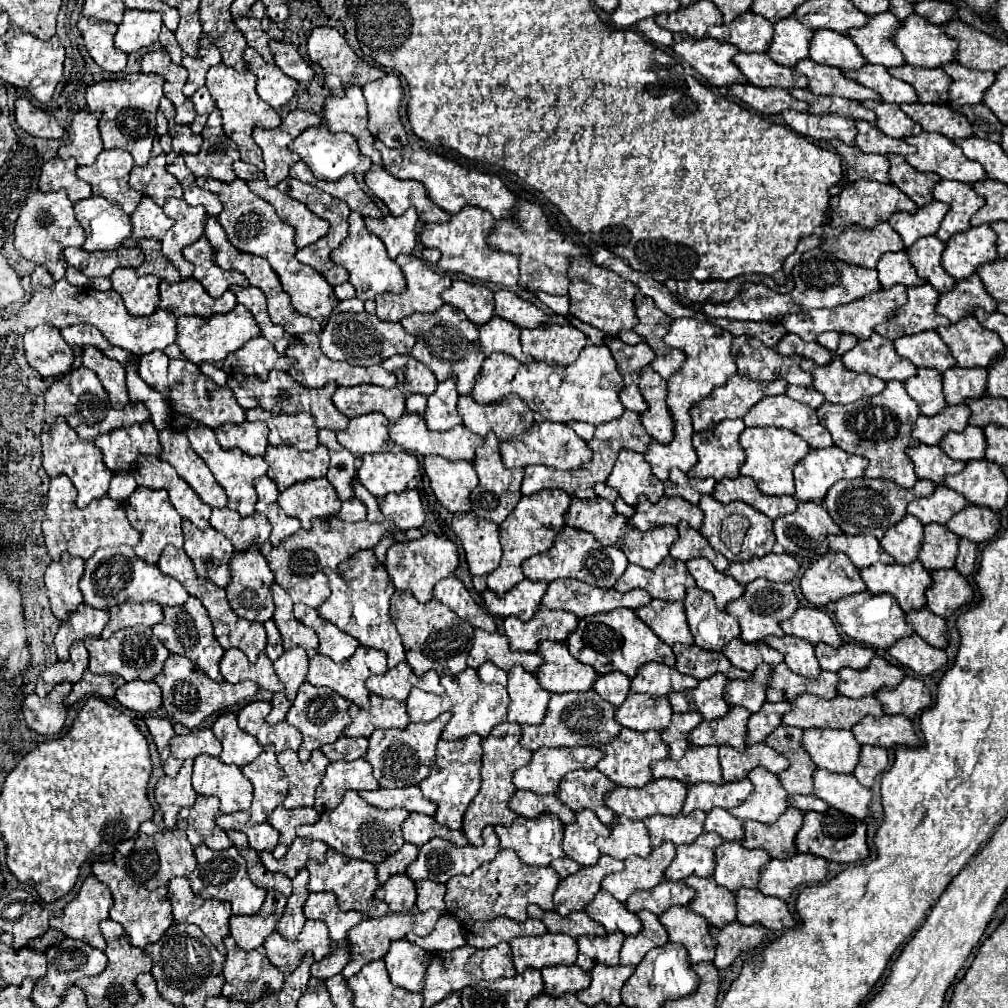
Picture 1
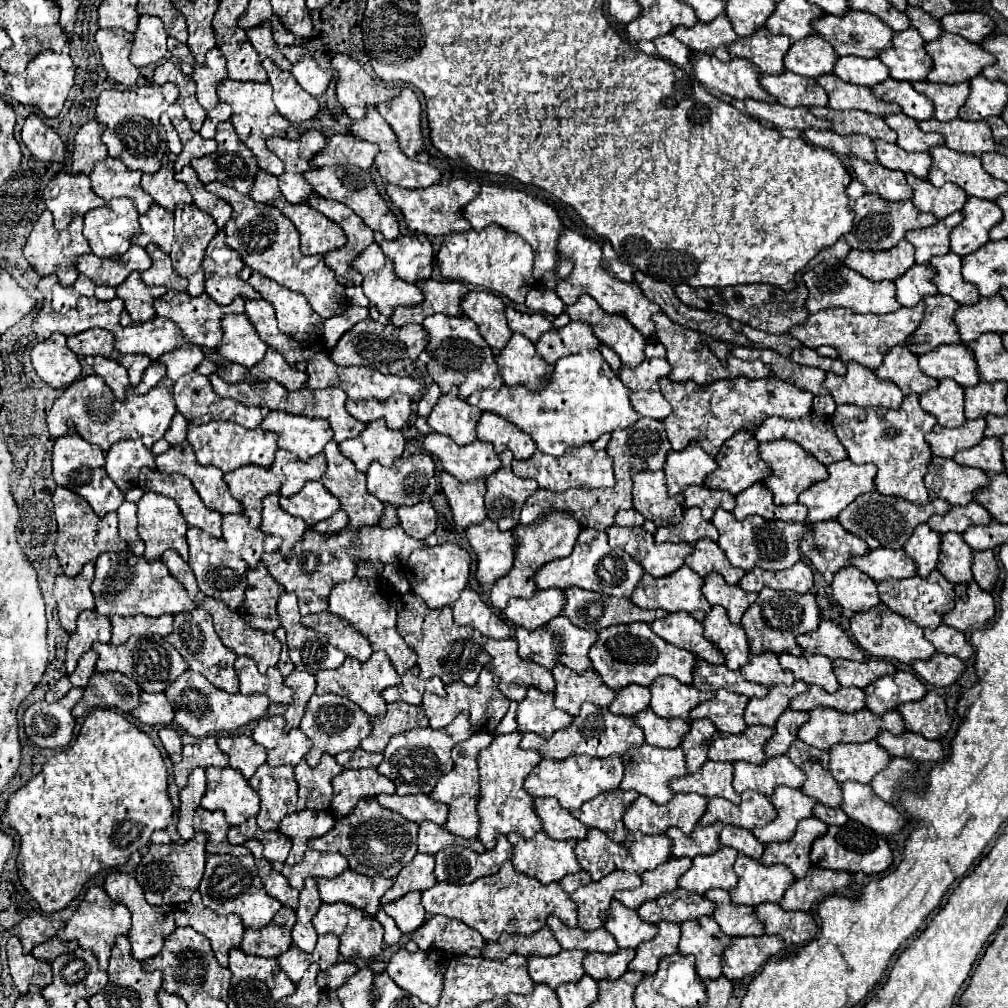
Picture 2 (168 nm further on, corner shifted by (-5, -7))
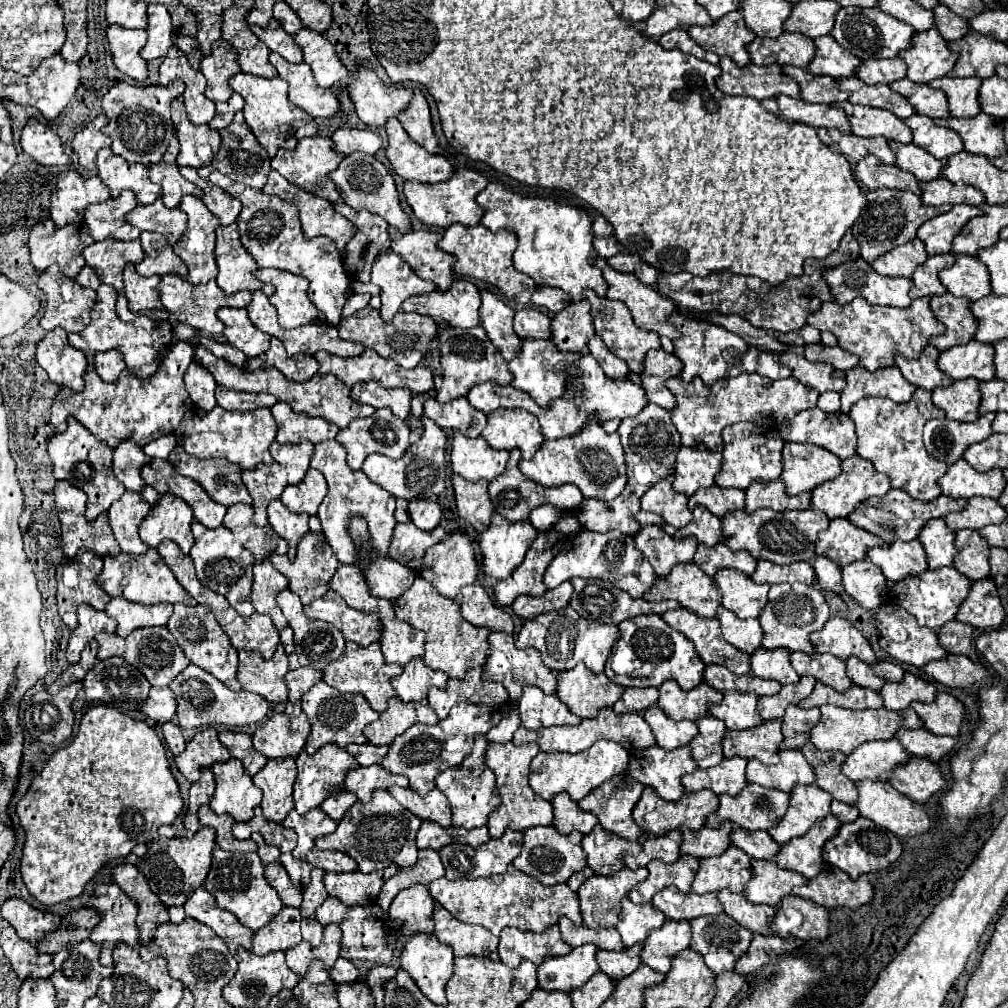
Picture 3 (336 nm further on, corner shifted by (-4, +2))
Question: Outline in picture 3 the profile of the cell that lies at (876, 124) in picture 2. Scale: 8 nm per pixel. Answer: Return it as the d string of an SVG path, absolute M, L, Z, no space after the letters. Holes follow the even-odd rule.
M849 101L837 103L837 107L841 107L847 113L849 121L853 125L853 133L859 137L883 135L889 141L899 141L899 143L913 141L913 133L909 131L909 127L899 117L895 117L891 111L853 105Z

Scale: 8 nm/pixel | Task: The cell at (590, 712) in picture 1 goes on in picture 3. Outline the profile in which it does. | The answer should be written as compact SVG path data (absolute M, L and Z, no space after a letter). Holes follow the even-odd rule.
M603 707L599 711L599 715L595 719L583 719L581 725L577 727L569 727L569 725L563 725L563 727L543 727L543 729L537 729L537 731L529 731L525 727L519 727L513 735L513 743L515 745L525 745L525 743L537 743L541 751L545 753L551 753L551 751L567 751L567 753L577 753L577 751L583 751L587 747L591 747L593 743L601 741L601 739L607 739L607 741L617 741L621 743L629 753L635 751L635 749L645 749L645 747L651 747L655 745L655 737L649 729L649 725L645 723L643 715L641 713L625 713L625 715L617 715L613 709L609 707Z

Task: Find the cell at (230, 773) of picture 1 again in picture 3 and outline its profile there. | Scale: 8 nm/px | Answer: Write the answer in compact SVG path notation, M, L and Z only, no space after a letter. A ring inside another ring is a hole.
M229 759L211 767L215 773L217 789L211 799L215 813L227 813L235 821L253 819L253 809L261 803L261 789L253 785L251 775L243 769L243 763Z

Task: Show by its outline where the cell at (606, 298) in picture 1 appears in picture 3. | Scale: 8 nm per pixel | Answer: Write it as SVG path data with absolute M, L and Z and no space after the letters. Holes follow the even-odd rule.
M585 291L585 299L591 303L591 317L593 317L593 327L597 331L597 335L603 339L603 343L609 347L611 353L615 353L619 359L623 359L629 369L633 373L641 373L643 371L643 359L647 355L649 349L659 349L661 343L659 343L659 335L653 333L653 331L645 331L645 329L639 329L631 315L629 315L629 309L625 307L625 303L621 301L611 301L611 299L601 299L597 297L593 291Z

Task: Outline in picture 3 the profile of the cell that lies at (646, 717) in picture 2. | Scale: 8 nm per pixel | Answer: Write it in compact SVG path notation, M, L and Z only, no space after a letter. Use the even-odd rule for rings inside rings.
M657 705L647 709L643 717L655 735L657 745L663 749L677 749L689 745L689 741L697 735L697 725L693 721L673 721Z

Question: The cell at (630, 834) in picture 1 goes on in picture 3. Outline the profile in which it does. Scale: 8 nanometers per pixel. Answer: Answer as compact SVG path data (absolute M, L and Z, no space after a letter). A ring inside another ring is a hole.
M673 829L671 833L663 835L663 837L649 837L641 845L637 863L639 863L639 867L645 867L653 859L661 859L665 863L675 863L681 857L679 847L681 847L681 831L677 831L677 829Z

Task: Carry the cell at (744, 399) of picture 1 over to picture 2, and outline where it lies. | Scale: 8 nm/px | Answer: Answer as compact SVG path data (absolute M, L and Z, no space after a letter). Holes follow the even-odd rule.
M738 376L738 378L712 382L710 386L704 386L704 388L696 386L694 382L682 384L682 382L672 382L668 378L662 378L660 388L664 398L672 406L672 414L662 420L666 428L666 436L672 444L672 450L682 450L690 442L696 442L712 458L718 454L720 446L736 430L754 432L762 424L762 420L768 416L800 418L810 412L812 398L814 398L810 392L804 392L796 388L794 384L774 376L758 378L758 380Z

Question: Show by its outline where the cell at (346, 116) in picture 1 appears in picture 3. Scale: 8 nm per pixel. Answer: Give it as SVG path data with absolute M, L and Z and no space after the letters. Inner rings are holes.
M389 119L385 129L389 135L385 155L401 179L419 183L439 183L451 179L451 163L443 155L433 155L409 139L399 119Z

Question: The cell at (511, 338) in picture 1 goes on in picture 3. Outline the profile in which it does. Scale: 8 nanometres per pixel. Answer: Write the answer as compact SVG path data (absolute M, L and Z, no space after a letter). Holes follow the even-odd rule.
M531 339L523 341L521 353L517 355L517 359L513 359L509 363L509 371L515 375L515 379L513 379L511 385L517 387L517 389L521 389L521 391L525 391L525 393L529 393L535 399L535 403L549 405L551 399L557 399L557 397L561 397L565 393L565 375L559 375L555 371L557 363L565 361L565 363L569 363L573 367L573 363L577 361L577 355L579 353L557 351L557 347L551 341L549 343L545 343L545 341L531 341Z

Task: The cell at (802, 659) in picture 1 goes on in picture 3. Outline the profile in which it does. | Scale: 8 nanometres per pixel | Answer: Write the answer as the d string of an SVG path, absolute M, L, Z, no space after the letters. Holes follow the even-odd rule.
M791 653L791 665L797 675L813 675L817 681L833 687L835 691L847 691L853 681L847 677L845 663L829 653L821 655L805 655L805 653Z

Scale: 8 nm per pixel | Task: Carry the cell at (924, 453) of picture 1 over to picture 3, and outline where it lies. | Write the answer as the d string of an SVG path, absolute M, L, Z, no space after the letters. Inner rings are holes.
M959 459L957 463L949 465L947 473L939 479L939 485L943 489L943 495L955 499L959 497L999 499L1001 491L1005 489L1005 477L1003 469L991 469L989 473L979 473L965 459Z

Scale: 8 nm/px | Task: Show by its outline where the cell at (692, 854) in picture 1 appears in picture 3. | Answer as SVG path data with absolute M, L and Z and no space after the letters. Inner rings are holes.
M731 845L723 855L701 859L701 867L693 881L693 893L711 893L729 889L733 893L743 893L745 883L753 875L751 857L739 847Z

